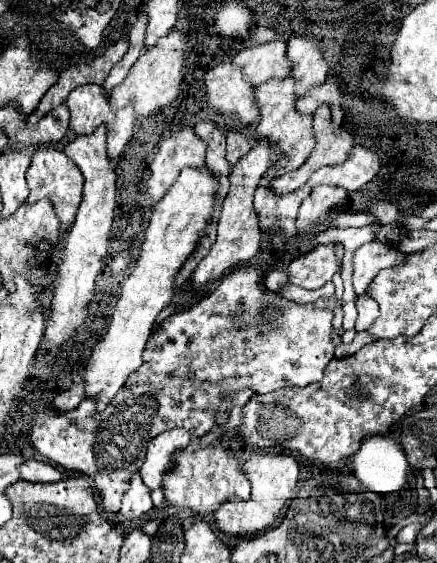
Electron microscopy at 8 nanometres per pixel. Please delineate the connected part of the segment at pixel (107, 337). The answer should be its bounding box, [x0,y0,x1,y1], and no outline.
[85,167,219,411]

